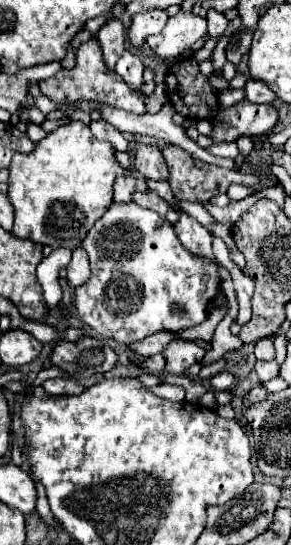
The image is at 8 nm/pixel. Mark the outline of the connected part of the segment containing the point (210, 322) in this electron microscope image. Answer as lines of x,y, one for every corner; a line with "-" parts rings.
226,300
224,305
216,306
215,310
208,315
202,324
178,331
177,333
175,332
175,334
181,339
188,341
197,339
211,341
217,325
223,319
223,315
228,311
228,308
228,302

